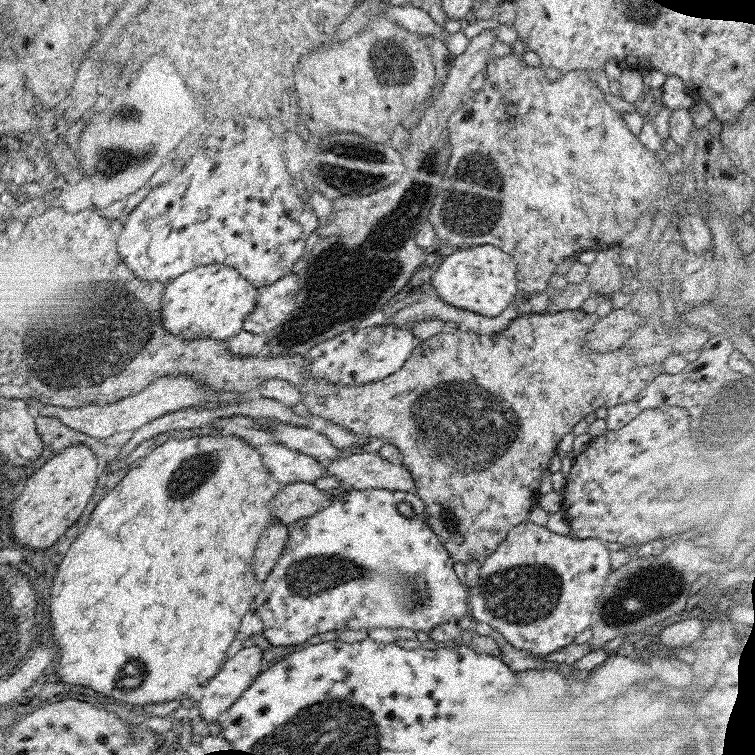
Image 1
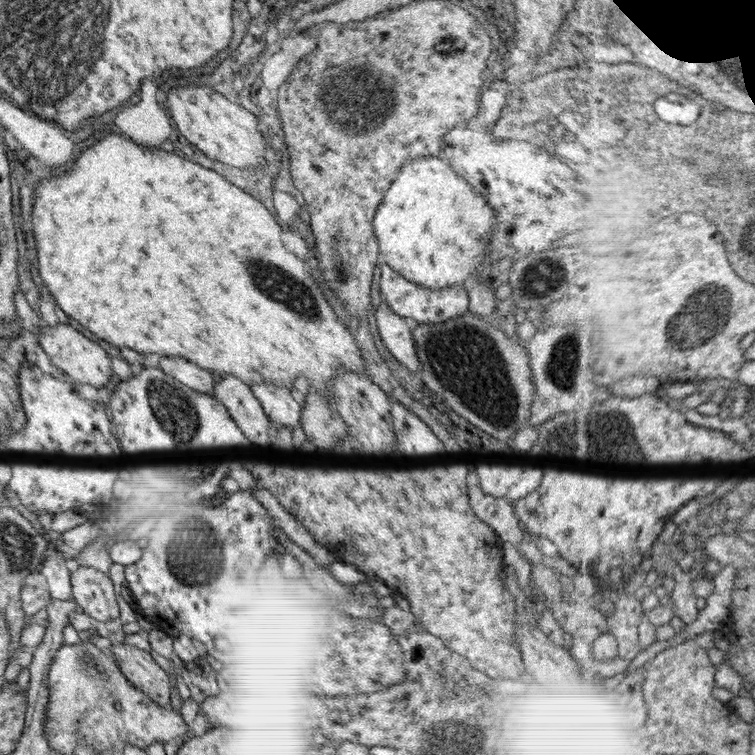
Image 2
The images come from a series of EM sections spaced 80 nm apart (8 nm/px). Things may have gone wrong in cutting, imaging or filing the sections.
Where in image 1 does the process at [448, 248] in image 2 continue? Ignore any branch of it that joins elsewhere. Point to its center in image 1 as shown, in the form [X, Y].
[209, 303]

